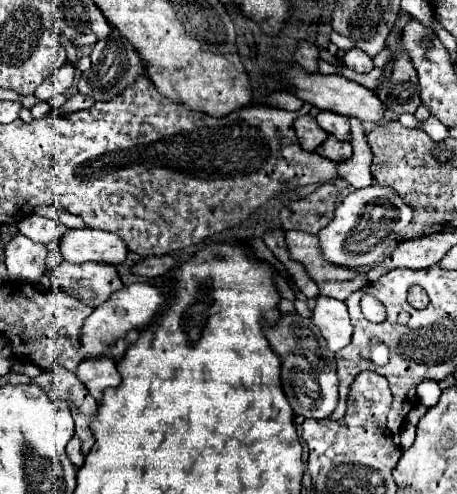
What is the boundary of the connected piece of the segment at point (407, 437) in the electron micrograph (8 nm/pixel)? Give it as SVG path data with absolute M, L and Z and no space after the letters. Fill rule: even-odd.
M406 423L400 431L401 448L403 450L409 449L414 443L416 436L416 426L410 423Z

